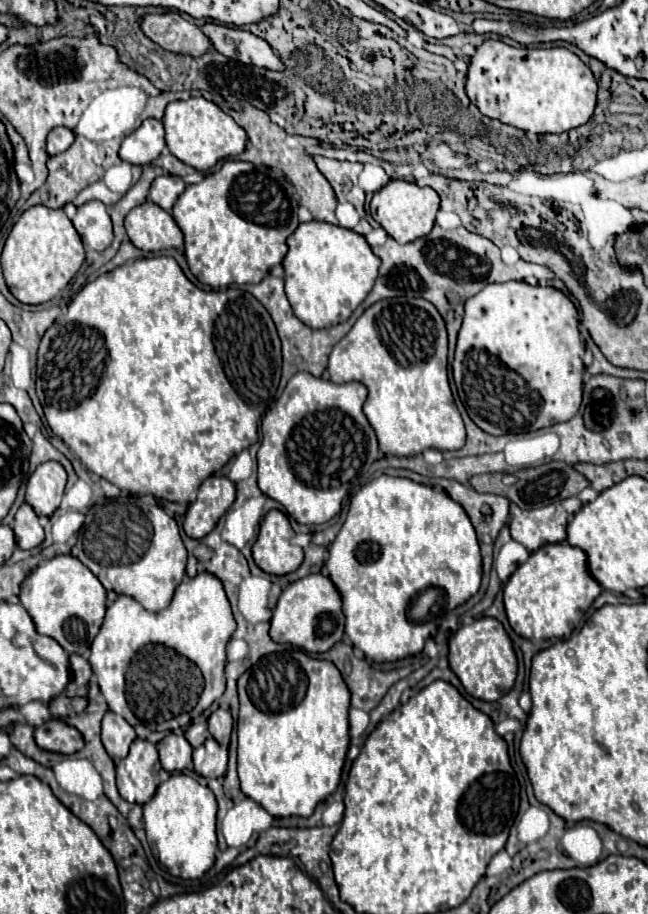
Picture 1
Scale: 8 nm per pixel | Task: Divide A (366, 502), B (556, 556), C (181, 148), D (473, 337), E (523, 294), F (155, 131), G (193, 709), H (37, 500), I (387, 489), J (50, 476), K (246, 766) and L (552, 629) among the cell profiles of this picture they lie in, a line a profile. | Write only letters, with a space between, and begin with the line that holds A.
A I
B L
C
D E
F
G
H J
K

